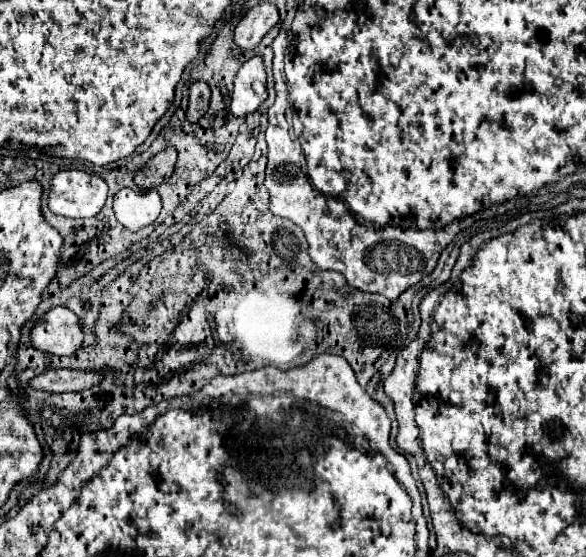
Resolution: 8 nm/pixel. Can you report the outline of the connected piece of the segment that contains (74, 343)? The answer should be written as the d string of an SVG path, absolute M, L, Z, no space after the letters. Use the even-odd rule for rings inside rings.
M55 307L31 329L31 345L51 355L73 355L83 343L83 329L73 311Z

